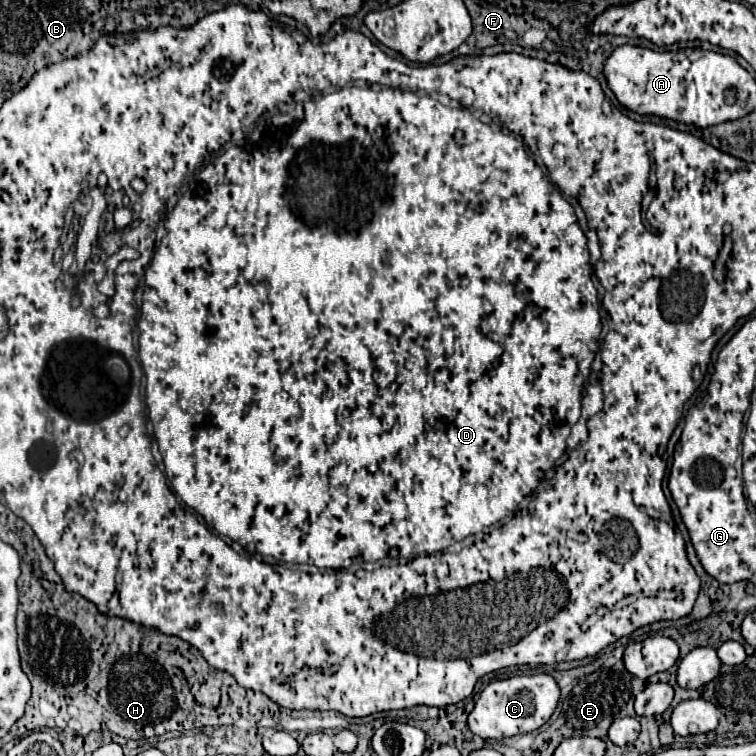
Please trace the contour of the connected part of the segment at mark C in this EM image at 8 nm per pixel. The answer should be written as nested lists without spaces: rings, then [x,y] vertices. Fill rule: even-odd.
[[[551,674],[513,676],[509,680],[495,680],[485,686],[473,712],[469,714],[469,728],[485,740],[501,740],[505,736],[529,734],[541,728],[557,708],[561,688]]]

